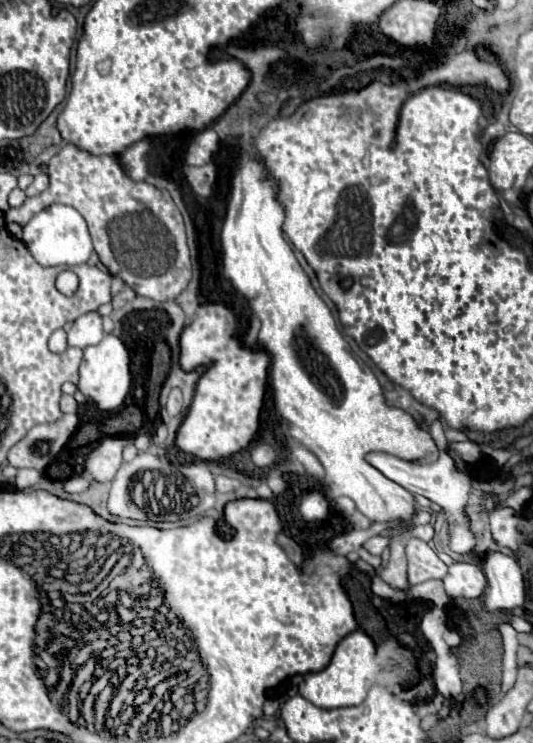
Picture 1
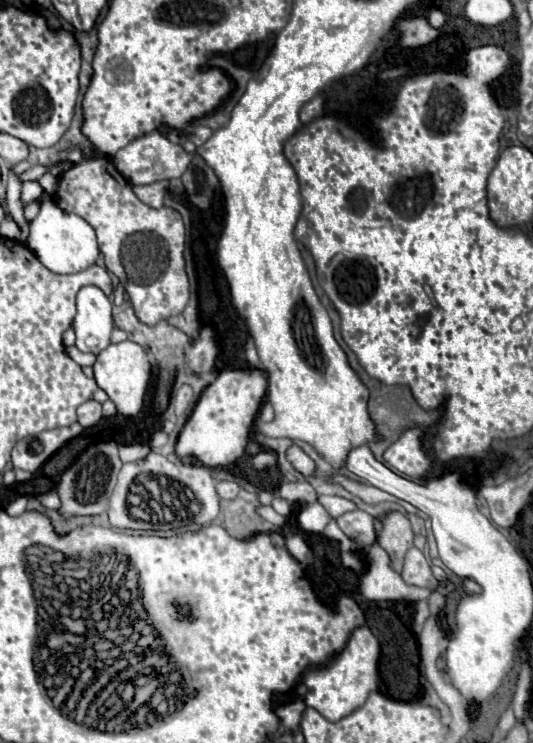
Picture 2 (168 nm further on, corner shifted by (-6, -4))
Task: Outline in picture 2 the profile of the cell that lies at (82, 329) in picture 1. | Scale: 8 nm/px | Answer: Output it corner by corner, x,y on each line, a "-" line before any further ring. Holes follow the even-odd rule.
84,286
76,296
76,348
80,352
100,354
110,344
112,300
98,286

